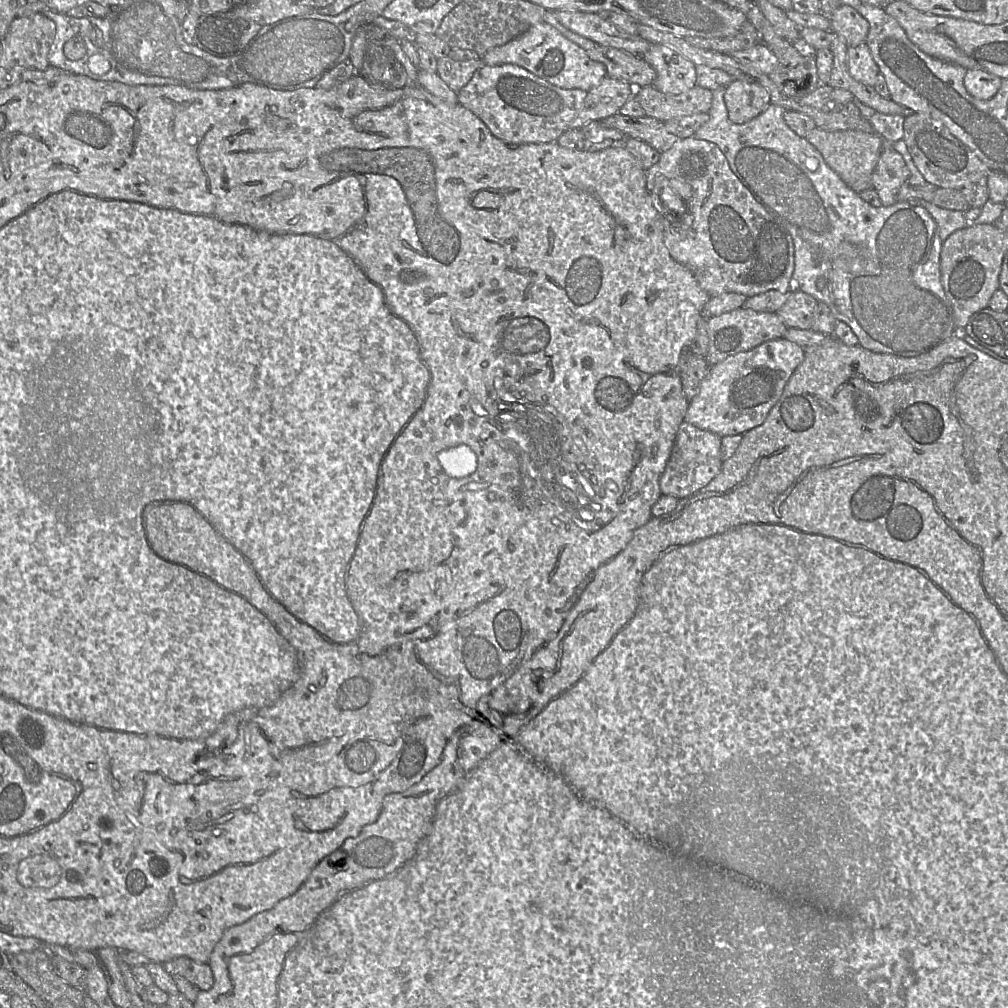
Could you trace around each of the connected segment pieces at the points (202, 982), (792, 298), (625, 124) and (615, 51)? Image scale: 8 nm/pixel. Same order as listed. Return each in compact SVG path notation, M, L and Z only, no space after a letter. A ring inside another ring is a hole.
M177 957L174 959L167 960L165 962L158 962L158 963L163 963L164 969L171 976L179 975L179 976L185 977L187 980L195 984L201 991L210 990L215 983L212 968L206 962L197 962L187 957Z
M792 289L789 298L776 311L788 328L810 329L818 300L799 289Z
M616 113L600 121L607 128L615 128L627 138L646 142L661 154L669 150L679 139L667 131L663 121L649 117L632 117Z
M597 43L587 54L606 66L607 76L628 82L635 88L650 86L656 78L655 69L642 57L622 49Z

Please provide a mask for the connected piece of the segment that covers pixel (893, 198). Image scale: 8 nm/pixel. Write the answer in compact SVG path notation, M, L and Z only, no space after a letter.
M894 148L883 150L872 176L872 188L878 193L882 206L888 207L899 202L899 193L904 186L909 185L908 184L909 177L910 171L903 157L898 152L896 152Z

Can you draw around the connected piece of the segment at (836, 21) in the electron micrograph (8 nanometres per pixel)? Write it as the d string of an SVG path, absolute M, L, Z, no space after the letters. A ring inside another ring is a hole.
M841 4L830 16L830 30L843 38L848 47L866 42L869 23L853 7Z

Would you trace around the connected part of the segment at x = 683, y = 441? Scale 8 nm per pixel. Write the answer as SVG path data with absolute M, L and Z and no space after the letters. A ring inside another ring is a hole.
M683 421L665 470L660 477L660 491L663 495L673 495L679 500L687 498L707 486L718 475L722 464L721 437Z

